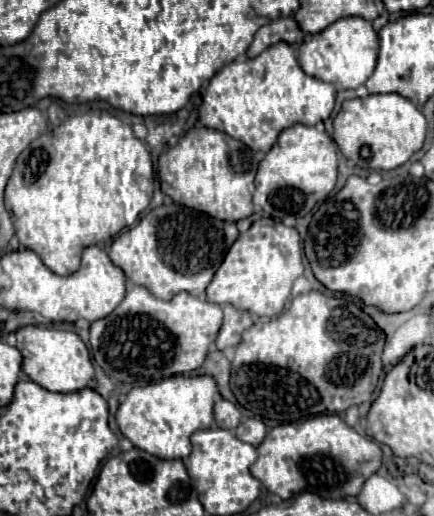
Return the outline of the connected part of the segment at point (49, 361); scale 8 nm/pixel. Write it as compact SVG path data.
M25 326L17 330L17 350L23 356L21 370L39 386L49 392L77 392L89 386L93 380L93 366L89 358L89 350L83 340L75 332L55 330L55 328L37 328Z

